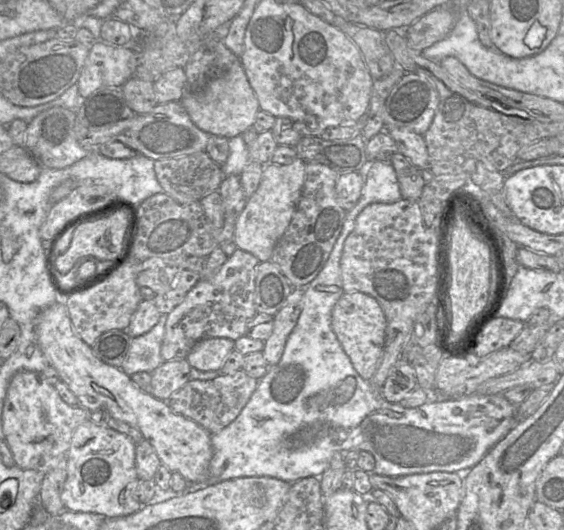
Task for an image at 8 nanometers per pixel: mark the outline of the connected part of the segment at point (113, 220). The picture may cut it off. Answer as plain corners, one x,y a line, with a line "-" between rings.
121,209
114,214
74,228
71,244
65,253
54,256
54,272
67,273
83,257
111,261
120,252
128,223
128,211

